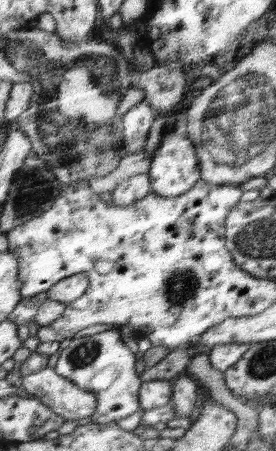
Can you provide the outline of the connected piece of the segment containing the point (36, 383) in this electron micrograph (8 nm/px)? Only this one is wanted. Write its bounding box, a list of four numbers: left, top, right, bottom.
[21,367,101,420]

